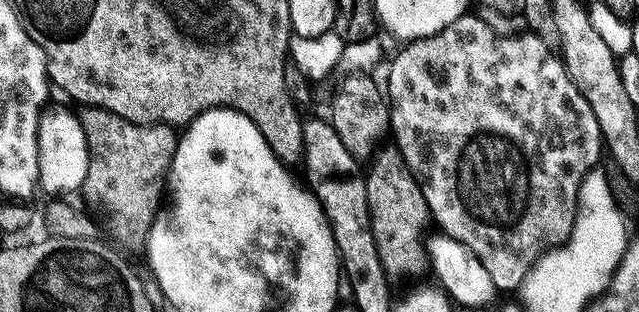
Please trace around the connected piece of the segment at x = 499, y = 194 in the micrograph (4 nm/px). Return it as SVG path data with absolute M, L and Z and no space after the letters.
M464 16L435 35L408 41L402 47L404 50L392 60L391 67L387 70L385 97L391 111L389 130L393 138L395 134L394 145L397 147L397 153L401 155L403 163L410 168L412 176L417 180L431 209L434 225L436 227L439 225L443 229L440 231L446 237L457 240L462 246L469 248L469 252L473 252L473 256L477 256L477 260L485 264L485 272L489 272L496 291L515 292L522 286L525 276L531 270L531 265L544 252L563 245L571 235L583 178L590 170L600 165L599 153L604 153L605 143L599 131L597 116L593 116L589 100L581 96L577 84L568 74L563 58L556 51L554 54L551 51L552 47L534 32L519 34L516 38L510 38L507 34L498 34L499 32L496 27L485 24L482 17Z

